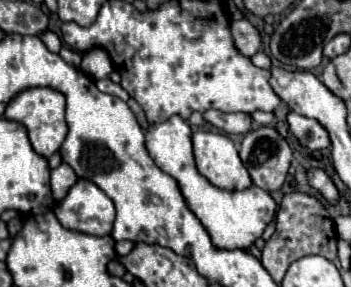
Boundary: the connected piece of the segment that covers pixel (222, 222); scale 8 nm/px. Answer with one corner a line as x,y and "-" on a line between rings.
170,117
164,123
148,127
145,133
146,149
154,163
178,181
188,209
202,221
216,249
248,249
264,233
266,225
274,219
278,209
274,197
260,187
248,187
244,191
224,191
214,187
206,177
198,173
194,165
190,137
190,125
182,117

